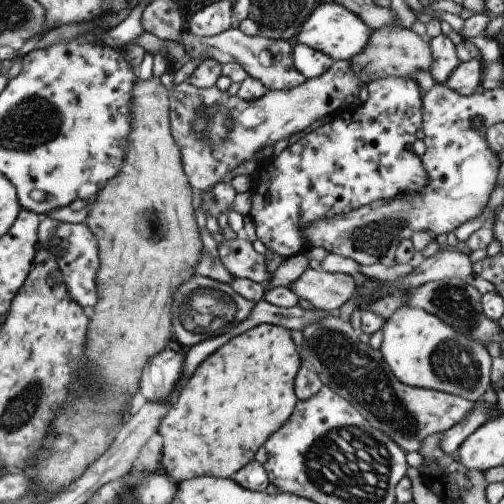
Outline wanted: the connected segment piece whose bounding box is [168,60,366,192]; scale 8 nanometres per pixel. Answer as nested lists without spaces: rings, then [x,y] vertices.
[[[333,61],[326,72],[320,76],[306,79],[303,84],[288,90],[267,91],[257,100],[243,102],[237,96],[229,96],[215,85],[209,88],[197,88],[187,80],[177,83],[168,91],[168,121],[170,133],[180,152],[181,168],[194,192],[203,191],[218,183],[229,170],[239,166],[245,160],[253,159],[253,154],[263,146],[273,146],[275,142],[289,139],[294,134],[307,130],[317,119],[336,112],[347,96],[361,97],[366,83],[361,82],[351,70],[348,61]]]

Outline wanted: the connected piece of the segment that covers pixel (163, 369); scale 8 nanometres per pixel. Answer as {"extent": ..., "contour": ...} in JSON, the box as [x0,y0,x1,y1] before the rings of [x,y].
{"extent":[138,349,184,402],"contour":[[[163,349],[155,356],[151,356],[149,360],[145,362],[142,366],[141,376],[139,376],[139,386],[138,390],[141,393],[141,396],[145,398],[147,402],[161,402],[165,400],[167,392],[171,392],[177,384],[177,380],[181,378],[181,366],[183,366],[183,353],[184,349],[176,352],[175,350]]]}

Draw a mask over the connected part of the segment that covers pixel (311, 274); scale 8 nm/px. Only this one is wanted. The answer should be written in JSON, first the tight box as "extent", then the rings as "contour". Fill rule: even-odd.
{"extent":[286,268,355,313],"contour":[[[307,268],[299,278],[286,286],[299,299],[310,302],[314,308],[334,313],[355,294],[353,278],[344,273]]]}

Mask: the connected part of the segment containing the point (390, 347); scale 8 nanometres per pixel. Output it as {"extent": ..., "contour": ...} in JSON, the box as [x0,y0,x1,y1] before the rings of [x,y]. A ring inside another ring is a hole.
{"extent":[379,304,491,402],"contour":[[[401,304],[385,320],[381,331],[379,354],[402,385],[445,392],[471,402],[476,402],[491,385],[491,356],[485,345],[425,310]]]}

